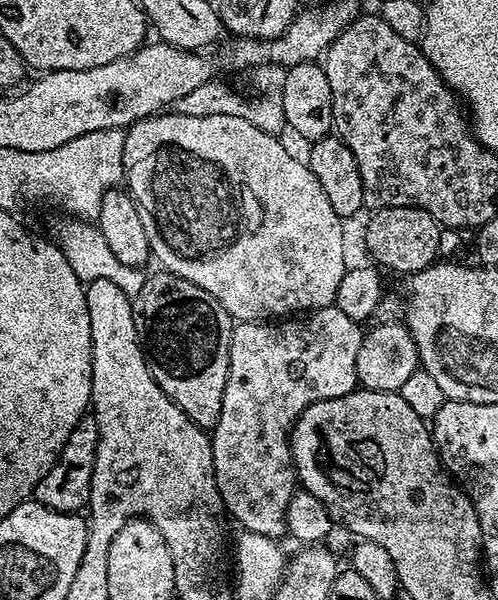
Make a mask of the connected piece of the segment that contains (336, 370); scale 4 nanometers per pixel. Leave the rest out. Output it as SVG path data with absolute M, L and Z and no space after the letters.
M336 306L315 308L296 318L276 322L241 322L234 327L229 347L227 386L223 390L223 410L219 422L211 430L213 469L224 511L234 516L244 531L274 538L286 535L285 515L299 481L289 449L293 424L315 402L327 398L343 398L358 391L355 362L363 328L358 321L347 318Z

